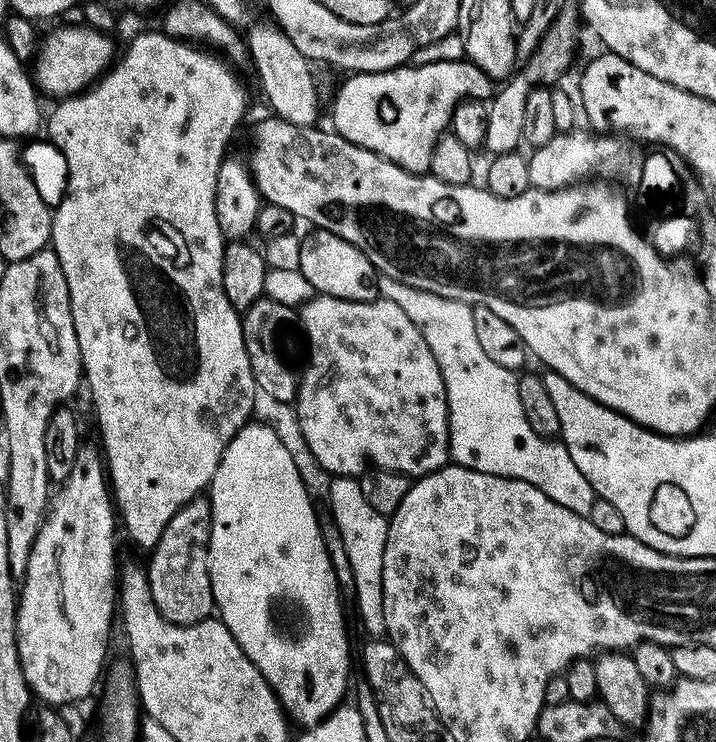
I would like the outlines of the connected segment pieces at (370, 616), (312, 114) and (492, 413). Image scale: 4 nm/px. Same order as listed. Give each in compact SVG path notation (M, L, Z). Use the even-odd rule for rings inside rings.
M338 476L329 479L328 508L332 511L330 520L342 534L342 546L346 546L346 558L350 558L350 570L354 570L354 595L360 620L372 638L386 633L386 614L382 614L382 554L386 550L388 520L362 494L359 479Z
M275 23L256 24L246 32L246 52L252 55L252 64L256 67L256 76L268 104L281 120L290 122L299 128L311 128L320 116L320 96L316 93L316 80L312 77L313 65L286 38L286 34Z
M389 276L379 277L378 292L383 299L400 307L409 316L410 322L418 326L422 338L426 338L426 346L430 346L430 354L434 354L434 362L438 362L438 370L442 374L448 399L448 446L451 459L461 468L530 482L538 486L538 490L542 490L546 498L554 498L558 506L566 506L566 510L574 510L574 514L588 517L592 505L597 500L596 491L590 486L590 482L586 482L582 470L574 466L574 458L570 458L570 450L566 450L564 443L556 438L539 436L530 426L530 422L526 422L522 398L518 398L517 373L498 366L482 350L474 330L474 314L471 307L463 304L461 300L442 298L433 292L406 286L400 280Z

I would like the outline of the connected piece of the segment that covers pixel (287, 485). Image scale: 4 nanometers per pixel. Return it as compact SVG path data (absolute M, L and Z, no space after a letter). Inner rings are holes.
M249 422L240 429L240 433L226 446L222 458L218 462L218 470L214 474L212 483L207 489L207 499L212 501L212 529L210 530L210 542L208 543L208 569L210 570L210 586L216 603L215 611L218 618L234 634L234 642L242 646L246 658L258 666L262 678L274 690L274 694L280 700L280 705L285 713L300 726L311 726L319 720L324 720L335 708L340 707L345 699L344 691L348 688L348 667L354 664L354 660L348 657L348 628L344 625L344 608L340 605L342 589L338 586L336 575L332 569L332 562L327 554L327 548L323 542L321 521L316 520L316 512L312 509L312 500L308 497L308 488L300 477L300 468L292 457L292 452L280 441L280 436L268 424L256 424Z

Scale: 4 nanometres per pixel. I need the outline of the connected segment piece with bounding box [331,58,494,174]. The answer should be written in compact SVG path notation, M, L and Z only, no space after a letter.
M463 58L461 60L450 61L434 61L426 65L401 66L399 68L391 68L388 72L358 72L347 77L348 81L341 86L336 92L336 101L332 104L332 124L331 127L342 138L346 138L352 144L362 146L366 150L370 150L374 154L378 154L382 158L386 158L390 162L394 162L398 166L405 168L407 172L427 173L430 169L430 158L434 154L434 146L438 142L438 138L445 135L446 129L452 123L452 112L456 105L462 100L469 98L474 100L487 101L493 95L494 84L489 80L488 75L478 66L472 64L472 61Z

